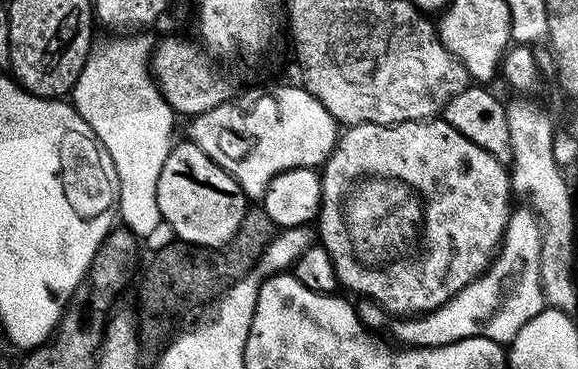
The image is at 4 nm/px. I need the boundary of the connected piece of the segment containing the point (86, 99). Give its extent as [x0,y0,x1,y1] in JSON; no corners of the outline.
[69,33,177,240]

